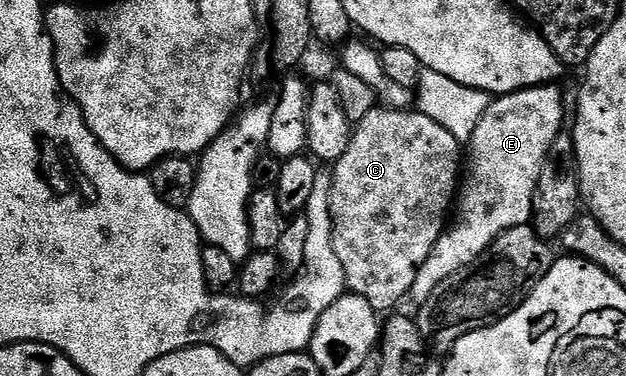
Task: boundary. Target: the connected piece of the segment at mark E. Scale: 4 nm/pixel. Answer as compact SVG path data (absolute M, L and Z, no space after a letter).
M558 85L526 87L510 95L499 95L491 102L484 117L480 117L480 125L476 125L468 141L468 174L464 179L464 190L456 199L456 214L453 216L452 226L443 231L432 253L428 253L428 261L424 261L420 273L416 273L416 281L409 293L409 298L415 299L415 304L426 303L432 293L436 293L439 285L448 281L448 277L460 273L460 269L471 267L498 237L508 233L508 229L527 226L533 220L534 194L538 192L540 175L554 150L556 137L563 134L562 122L565 119L566 107L562 104L562 91Z

